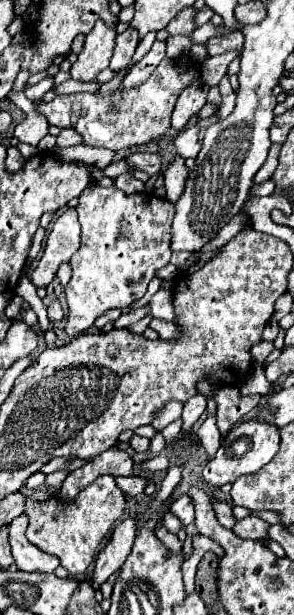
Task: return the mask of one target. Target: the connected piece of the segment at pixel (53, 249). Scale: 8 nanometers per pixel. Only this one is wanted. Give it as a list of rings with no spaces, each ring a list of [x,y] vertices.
[[[69,209],[57,217],[47,237],[43,257],[37,269],[31,273],[31,283],[35,287],[47,287],[53,281],[57,267],[63,261],[69,261],[71,255],[77,251],[77,247],[79,247],[79,221],[75,209]]]

